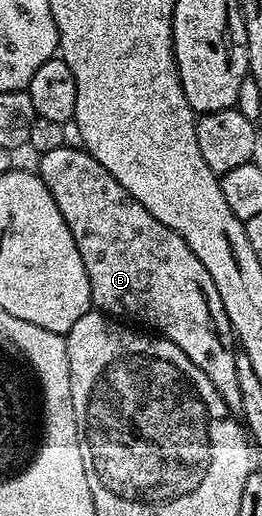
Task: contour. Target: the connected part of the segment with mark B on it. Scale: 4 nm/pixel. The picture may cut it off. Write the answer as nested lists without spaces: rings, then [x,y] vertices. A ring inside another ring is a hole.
[[[65,144],[61,148],[53,148],[53,152],[38,155],[37,173],[49,188],[53,200],[57,200],[57,208],[61,208],[65,224],[69,224],[69,232],[73,232],[73,240],[89,276],[94,309],[119,320],[144,322],[148,331],[177,344],[177,348],[181,348],[181,352],[185,352],[185,356],[189,356],[189,360],[193,360],[193,364],[213,380],[213,388],[217,388],[231,413],[241,415],[235,331],[231,329],[229,316],[225,316],[225,304],[221,304],[221,292],[217,292],[213,276],[205,272],[205,264],[193,256],[193,248],[189,248],[173,228],[165,228],[149,208],[133,200],[133,196],[113,180],[110,172],[93,155],[75,146]]]

